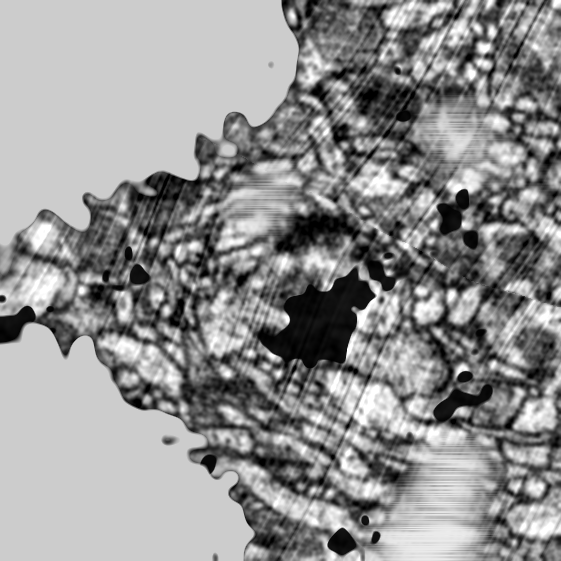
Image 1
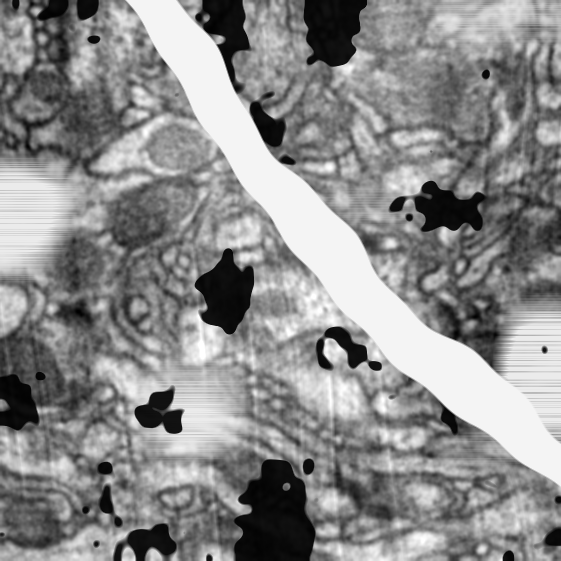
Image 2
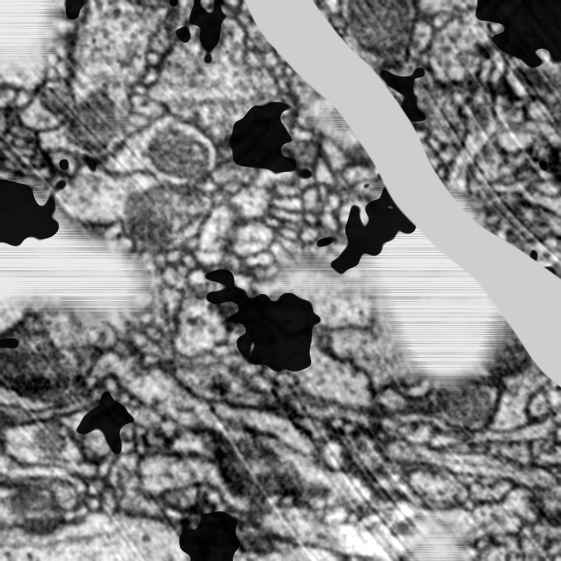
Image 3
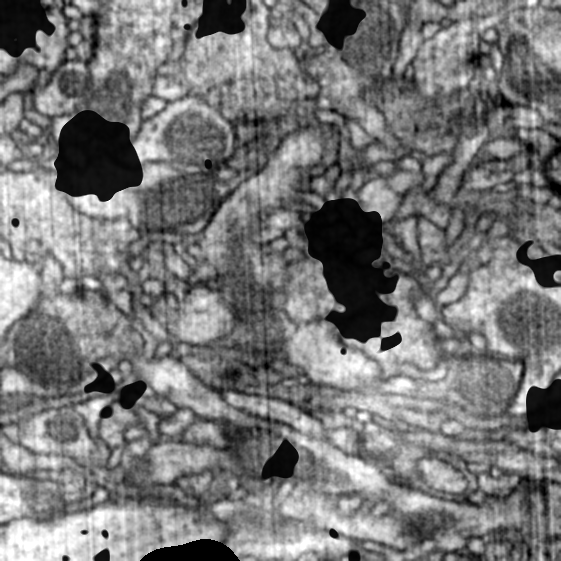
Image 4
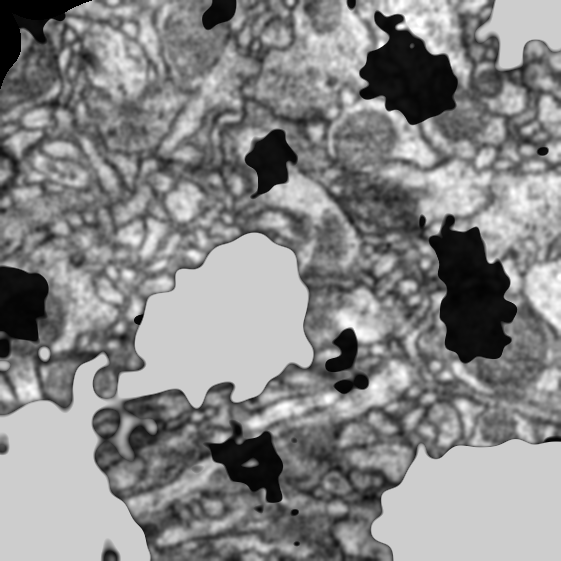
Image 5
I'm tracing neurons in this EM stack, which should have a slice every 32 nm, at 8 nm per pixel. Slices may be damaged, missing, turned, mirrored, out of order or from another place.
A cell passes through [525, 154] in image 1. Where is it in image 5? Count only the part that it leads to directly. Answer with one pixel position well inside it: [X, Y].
[59, 149]

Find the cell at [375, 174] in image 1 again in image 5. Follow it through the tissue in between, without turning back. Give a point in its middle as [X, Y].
[188, 200]

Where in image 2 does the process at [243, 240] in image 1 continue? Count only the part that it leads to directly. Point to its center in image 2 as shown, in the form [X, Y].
[250, 229]

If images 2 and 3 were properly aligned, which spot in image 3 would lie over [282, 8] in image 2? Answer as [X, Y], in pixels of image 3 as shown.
[236, 46]

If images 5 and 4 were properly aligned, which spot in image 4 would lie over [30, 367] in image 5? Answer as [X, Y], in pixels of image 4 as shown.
[530, 367]

